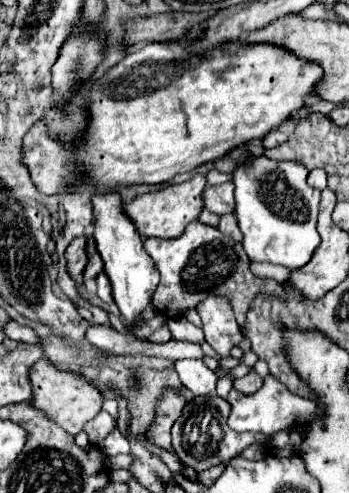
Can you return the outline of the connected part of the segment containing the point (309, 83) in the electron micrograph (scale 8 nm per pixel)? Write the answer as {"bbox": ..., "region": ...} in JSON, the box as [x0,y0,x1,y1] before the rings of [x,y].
{"bbox":[24,39,324,195],"region":[[[236,39],[236,43],[220,43],[220,47],[212,47],[212,51],[208,51],[208,55],[188,55],[188,49],[184,49],[184,43],[178,43],[178,41],[144,43],[144,47],[126,55],[116,67],[110,69],[110,73],[106,73],[102,79],[98,79],[92,85],[92,91],[90,91],[90,117],[92,119],[90,119],[86,143],[76,153],[70,153],[48,137],[44,123],[36,123],[32,127],[32,131],[24,137],[24,163],[30,169],[30,177],[32,177],[34,185],[46,195],[58,193],[64,185],[72,183],[74,173],[78,173],[80,169],[86,171],[90,181],[96,185],[112,187],[112,185],[136,185],[136,183],[150,183],[150,185],[164,183],[164,181],[172,179],[176,173],[186,173],[202,163],[216,161],[216,159],[224,157],[228,151],[232,151],[248,141],[254,141],[254,139],[262,141],[272,129],[276,129],[280,123],[284,123],[292,113],[300,111],[306,105],[304,103],[306,97],[316,97],[316,83],[320,83],[322,77],[324,77],[324,69],[318,63],[308,63],[306,59],[296,59],[296,55],[292,55],[290,51],[284,51],[284,47],[268,47],[268,43],[256,43],[256,47],[244,47],[244,41]]]}

